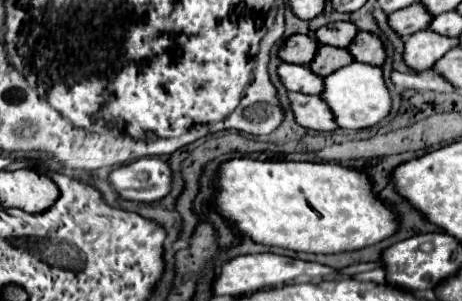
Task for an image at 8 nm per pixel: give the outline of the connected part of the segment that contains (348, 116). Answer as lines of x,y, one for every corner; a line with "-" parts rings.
350,63
326,77
326,89
320,95
334,111
336,123
344,129
366,129
378,125
392,111
390,85
384,79
382,67
368,67
368,63

